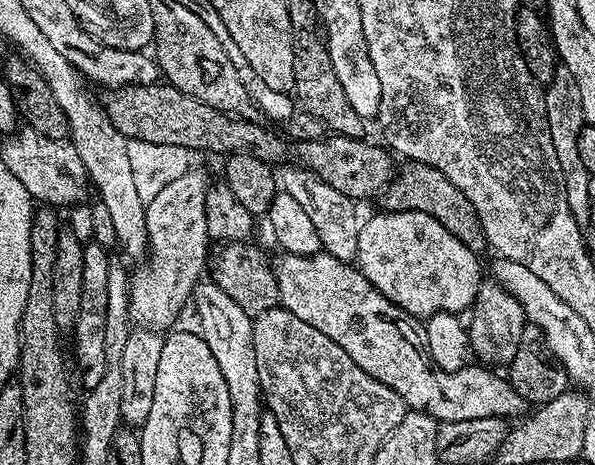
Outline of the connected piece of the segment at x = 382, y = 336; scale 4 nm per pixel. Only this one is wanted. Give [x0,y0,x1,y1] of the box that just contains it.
[275,250,526,424]

